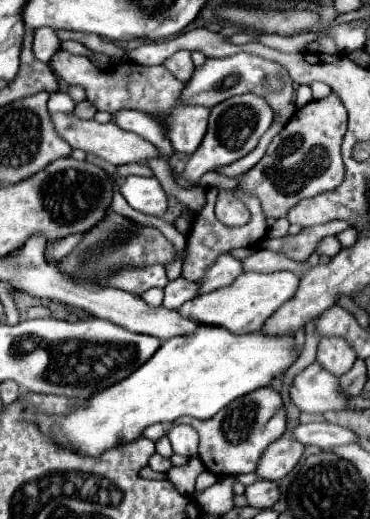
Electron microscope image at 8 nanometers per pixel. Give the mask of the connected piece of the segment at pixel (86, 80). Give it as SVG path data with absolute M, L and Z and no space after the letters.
M59 49L51 59L51 67L65 83L81 85L85 91L89 91L89 101L97 111L107 111L113 115L119 109L137 109L165 121L165 135L169 137L173 149L179 153L191 155L203 141L211 111L201 105L183 103L181 91L185 89L185 83L175 79L173 73L169 73L163 65L143 67L135 61L123 61L121 65L113 65L107 71L101 71L87 57L71 55Z

